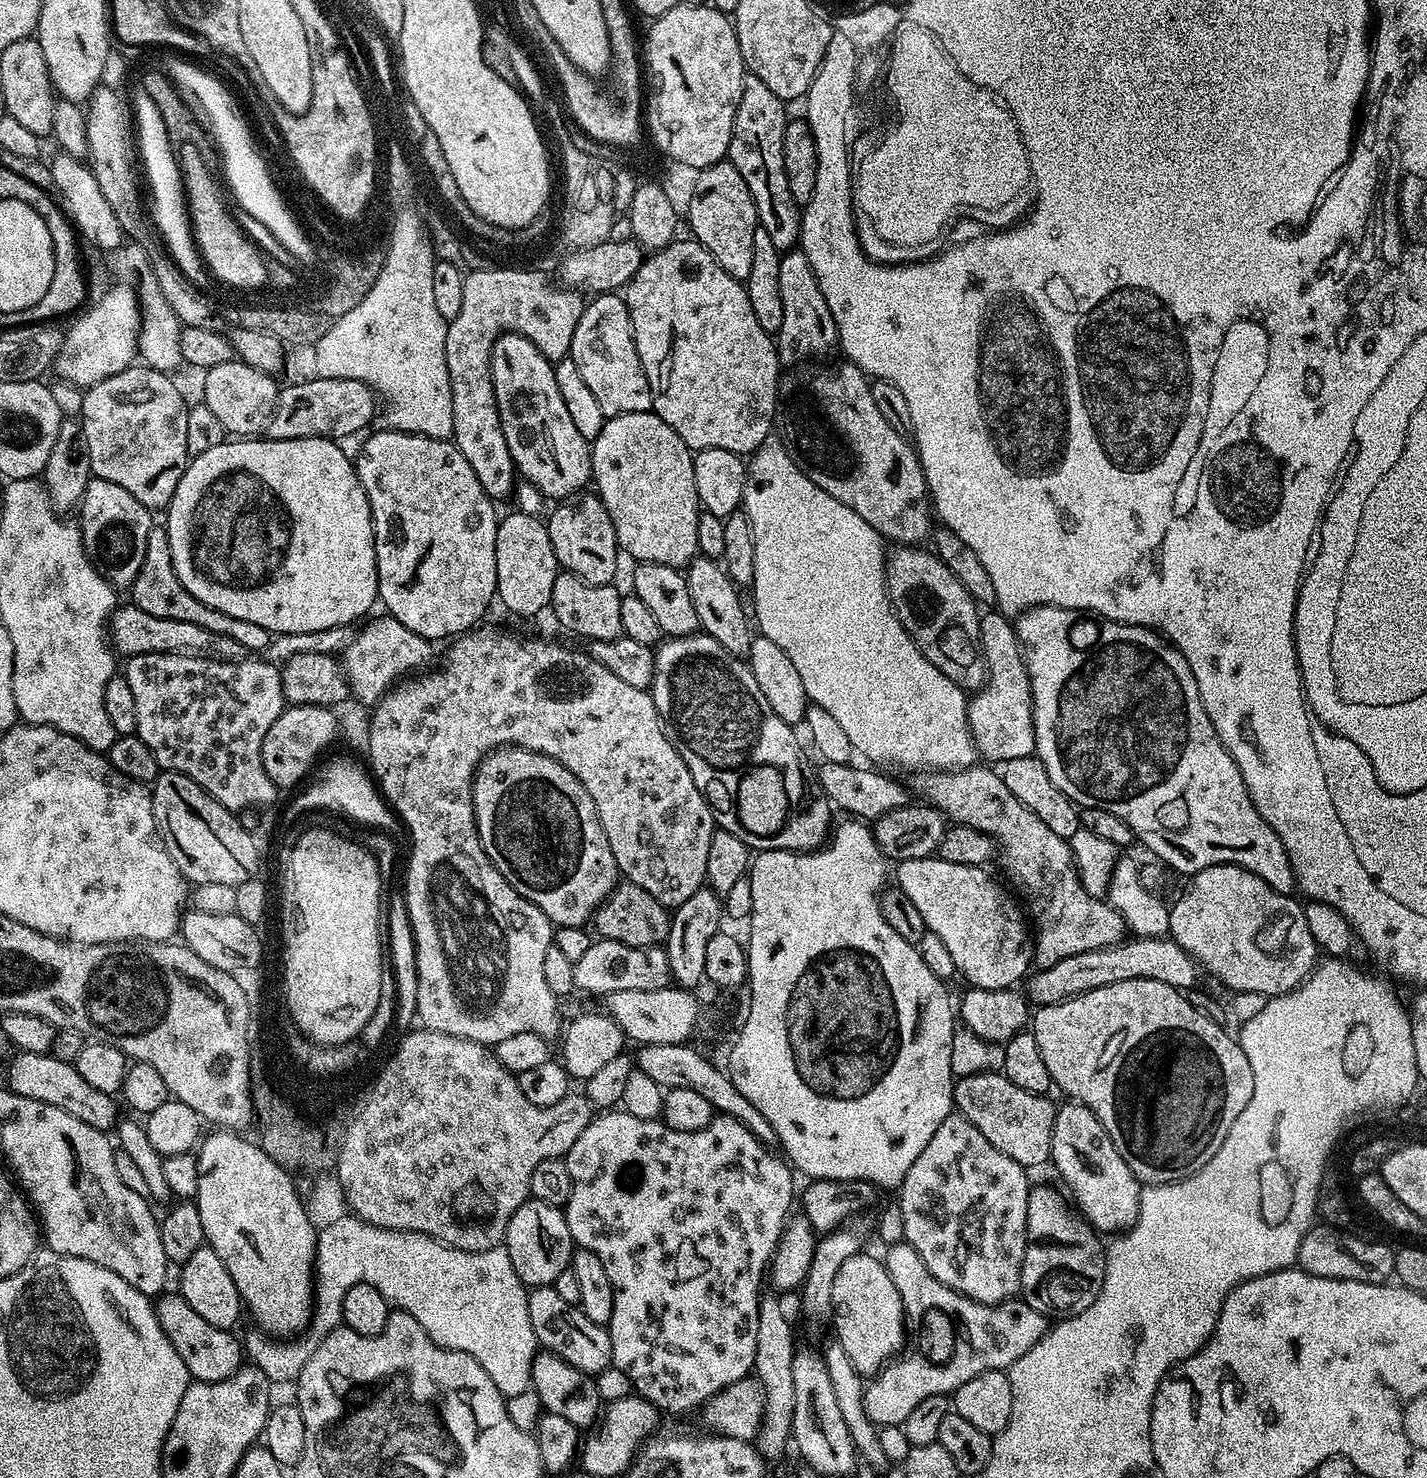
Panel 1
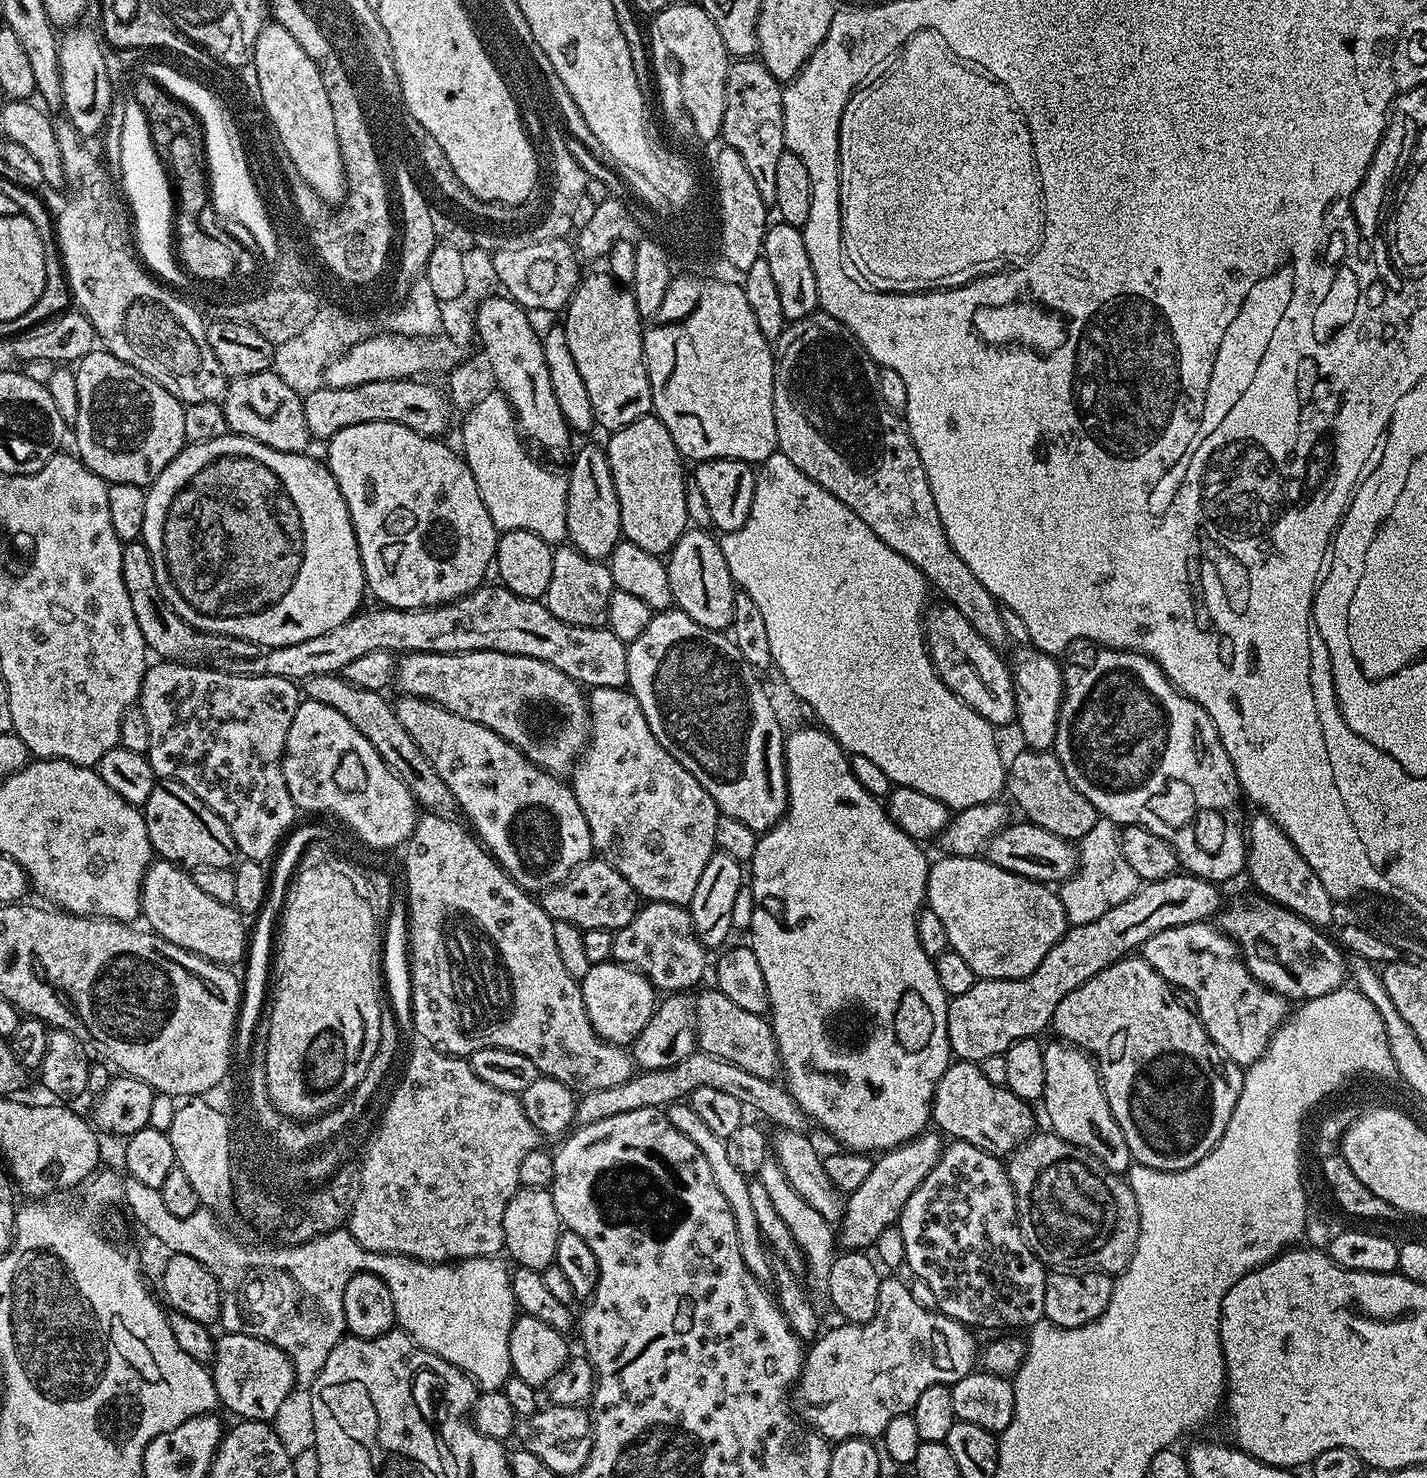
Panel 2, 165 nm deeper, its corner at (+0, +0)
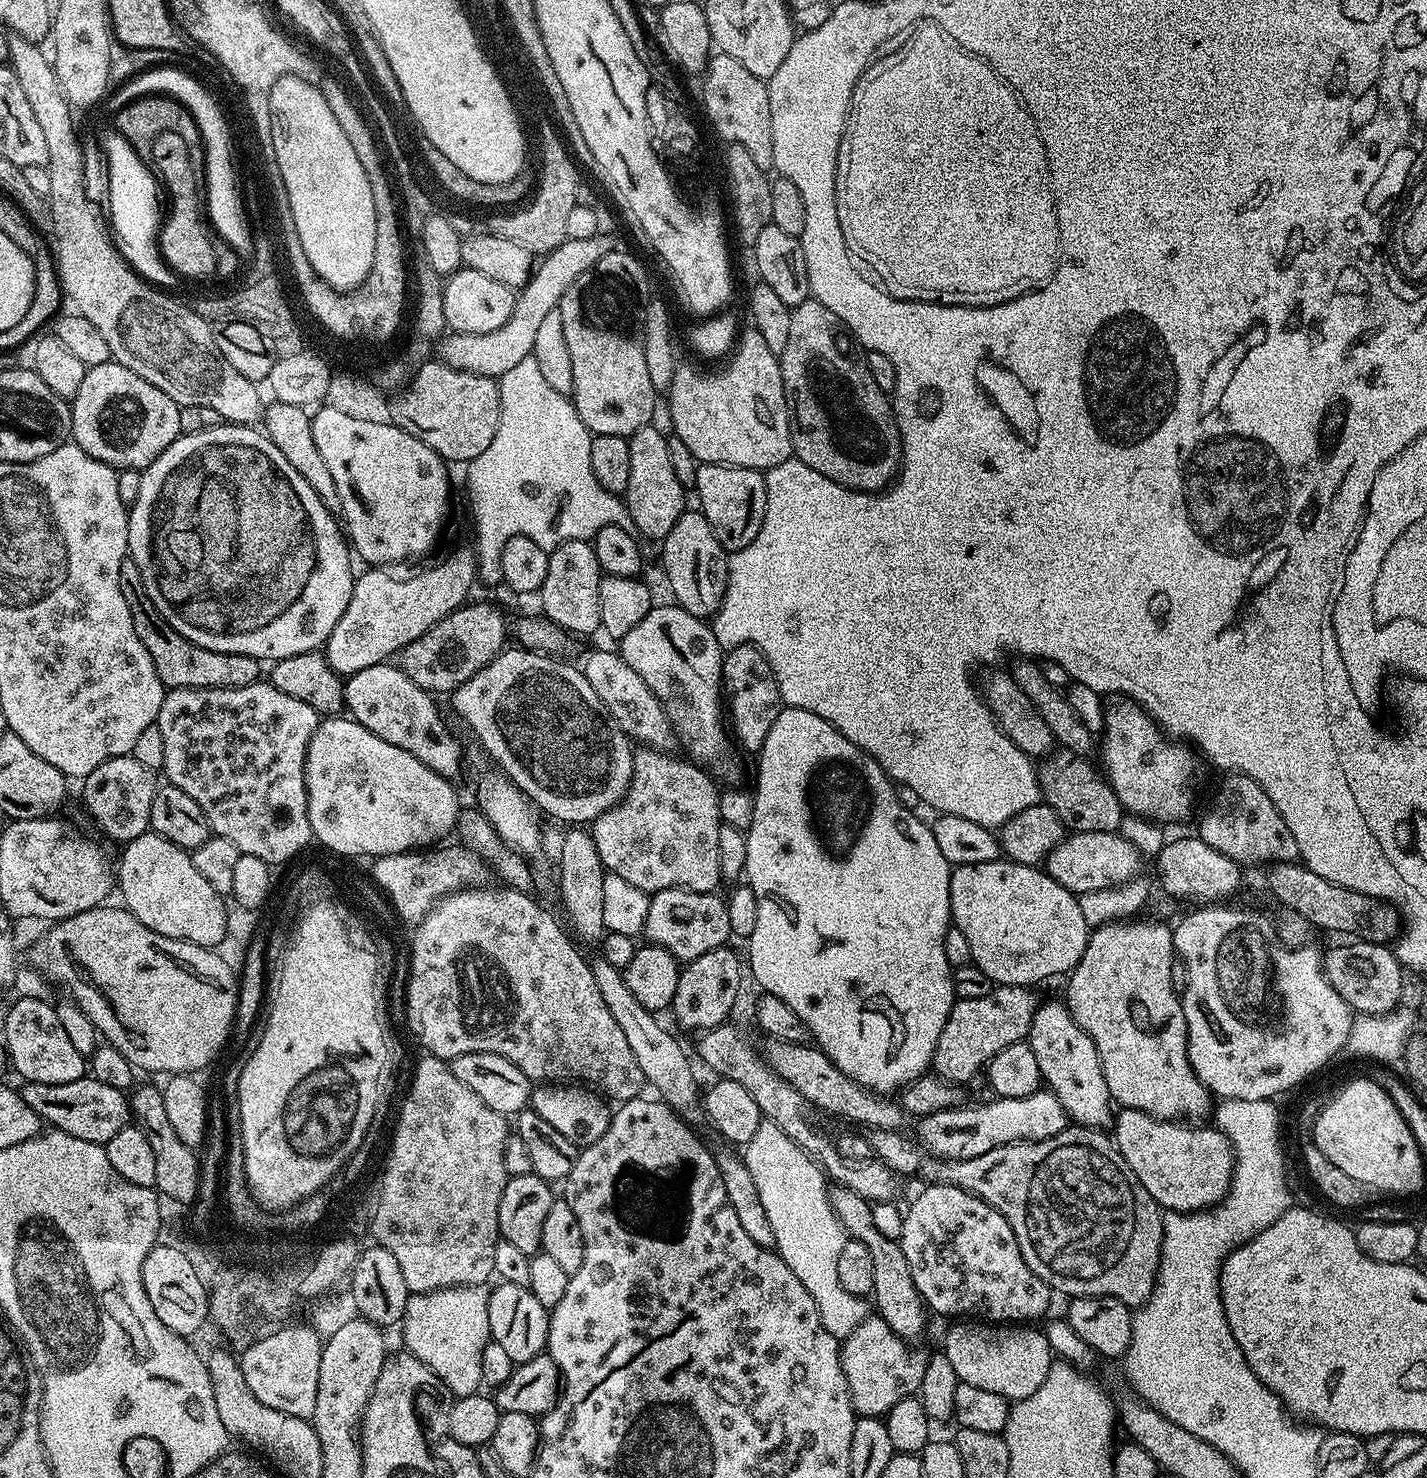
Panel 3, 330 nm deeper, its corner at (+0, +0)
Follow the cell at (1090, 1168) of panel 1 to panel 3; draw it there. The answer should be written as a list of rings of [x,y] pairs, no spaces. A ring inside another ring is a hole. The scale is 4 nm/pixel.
[[[1056,1000],[1037,1003],[1026,1042],[1034,1050],[1034,1058],[1038,1058],[1038,1070],[1047,1091],[1062,1102],[1069,1121],[1081,1128],[1107,1129],[1114,1120],[1114,1101],[1106,1086],[1106,1074],[1102,1074],[1094,1042],[1074,1022],[1067,1003],[1059,1004]]]

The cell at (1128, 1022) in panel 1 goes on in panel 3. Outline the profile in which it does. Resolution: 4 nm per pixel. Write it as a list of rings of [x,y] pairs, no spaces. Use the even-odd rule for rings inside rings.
[[[1141,918],[1119,919],[1113,923],[1103,924],[1097,927],[1088,937],[1088,945],[1082,954],[1082,958],[1072,969],[1068,980],[1068,997],[1066,1003],[1074,1022],[1082,1026],[1084,1033],[1091,1038],[1098,1050],[1098,1058],[1102,1062],[1102,1074],[1106,1074],[1106,1086],[1110,1090],[1113,1101],[1120,1108],[1133,1108],[1150,1114],[1155,1120],[1178,1120],[1181,1122],[1200,1122],[1203,1116],[1213,1111],[1214,1097],[1208,1088],[1194,1074],[1188,1057],[1188,1027],[1184,1017],[1184,1006],[1181,997],[1174,992],[1170,982],[1170,966],[1177,957],[1176,947],[1172,941],[1172,928],[1169,925],[1159,924],[1156,920],[1140,920]]]

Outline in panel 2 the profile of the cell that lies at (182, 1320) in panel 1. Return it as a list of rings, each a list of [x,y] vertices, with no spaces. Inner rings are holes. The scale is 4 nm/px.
[[[224,1332],[221,1337],[215,1341],[210,1361],[217,1401],[225,1404],[240,1420],[272,1422],[282,1402],[297,1387],[290,1358],[278,1346],[267,1344],[257,1336]]]

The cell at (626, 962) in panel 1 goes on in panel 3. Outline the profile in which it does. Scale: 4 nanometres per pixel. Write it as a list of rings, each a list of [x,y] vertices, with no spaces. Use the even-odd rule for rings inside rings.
[[[685,888],[653,892],[642,936],[647,943],[665,948],[678,962],[702,958],[702,954],[710,950],[725,947],[732,936],[725,897],[716,892],[695,892]]]

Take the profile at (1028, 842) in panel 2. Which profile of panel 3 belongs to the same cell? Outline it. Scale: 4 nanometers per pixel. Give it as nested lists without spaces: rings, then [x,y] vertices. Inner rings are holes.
[[[1119,831],[1115,832],[1072,832],[1065,835],[1064,840],[1058,846],[1054,846],[1052,853],[1048,855],[1046,861],[1046,871],[1054,882],[1066,886],[1066,890],[1083,894],[1092,891],[1102,891],[1107,888],[1116,888],[1127,884],[1131,880],[1137,879],[1140,868],[1142,853],[1134,844],[1121,836]]]

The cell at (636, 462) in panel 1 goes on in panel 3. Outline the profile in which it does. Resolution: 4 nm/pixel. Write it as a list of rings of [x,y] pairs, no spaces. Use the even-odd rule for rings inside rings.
[[[649,426],[640,428],[633,436],[627,437],[627,441],[630,446],[630,482],[622,493],[622,499],[628,505],[636,532],[641,537],[663,541],[664,536],[674,530],[674,522],[678,522],[680,515],[686,511],[686,489],[678,482],[678,474],[674,474],[668,436],[660,433],[656,426]]]

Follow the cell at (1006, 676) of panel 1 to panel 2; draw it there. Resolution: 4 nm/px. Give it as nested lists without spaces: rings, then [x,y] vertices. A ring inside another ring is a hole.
[[[1020,646],[1015,649],[1012,660],[1010,656],[1010,671],[1014,690],[1016,691],[1016,718],[1015,723],[1020,724],[1020,732],[1029,749],[1033,752],[1047,752],[1055,745],[1056,731],[1058,730],[1058,714],[1060,703],[1064,701],[1064,669],[1058,663],[1055,655],[1041,652],[1036,646]]]

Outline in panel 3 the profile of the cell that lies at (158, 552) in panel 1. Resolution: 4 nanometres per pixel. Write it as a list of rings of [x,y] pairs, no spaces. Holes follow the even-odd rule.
[[[131,558],[122,562],[120,571],[122,598],[126,598],[126,606],[130,606],[130,618],[134,618],[134,630],[138,630],[138,638],[142,638],[142,646],[146,646],[146,654],[154,662],[154,670],[158,670],[158,678],[165,689],[170,688],[237,688],[250,686],[261,679],[261,661],[246,654],[230,654],[218,650],[206,650],[178,634],[162,614],[158,614],[158,606],[150,602],[150,594],[146,594],[146,586],[142,582],[142,574]]]

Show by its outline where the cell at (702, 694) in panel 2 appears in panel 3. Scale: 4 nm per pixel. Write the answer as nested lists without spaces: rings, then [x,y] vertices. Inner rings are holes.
[[[668,602],[665,608],[653,606],[650,614],[646,614],[646,618],[642,618],[642,622],[638,622],[638,626],[630,630],[630,634],[626,634],[618,641],[618,651],[621,658],[630,666],[630,670],[635,670],[642,678],[642,682],[650,686],[654,698],[662,702],[664,716],[672,725],[679,747],[681,749],[684,747],[689,752],[687,755],[713,777],[721,781],[728,780],[724,782],[739,781],[736,779],[740,776],[740,764],[732,753],[734,744],[726,727],[726,708],[722,703],[722,666],[726,652],[720,647],[711,627],[701,617],[690,614],[675,603]]]

